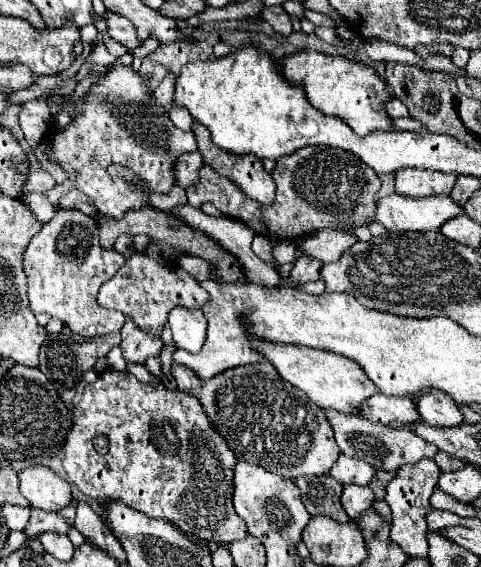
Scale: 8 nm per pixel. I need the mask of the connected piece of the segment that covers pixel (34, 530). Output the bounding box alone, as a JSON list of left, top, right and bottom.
[24,509,70,537]

